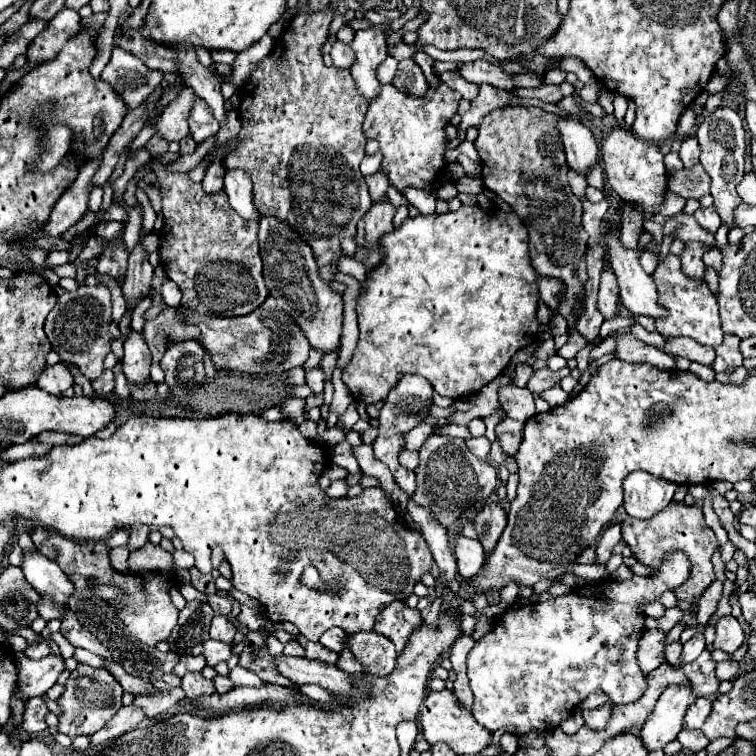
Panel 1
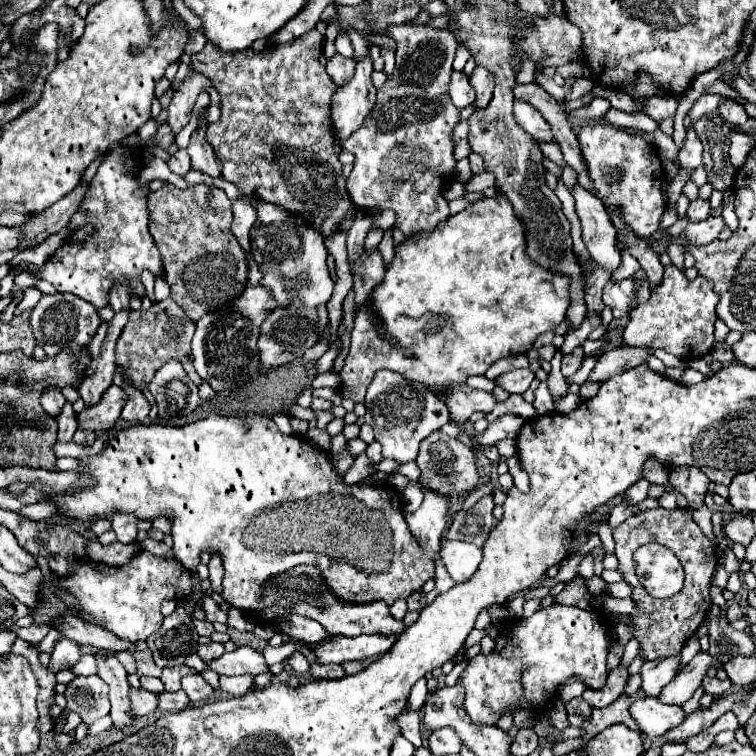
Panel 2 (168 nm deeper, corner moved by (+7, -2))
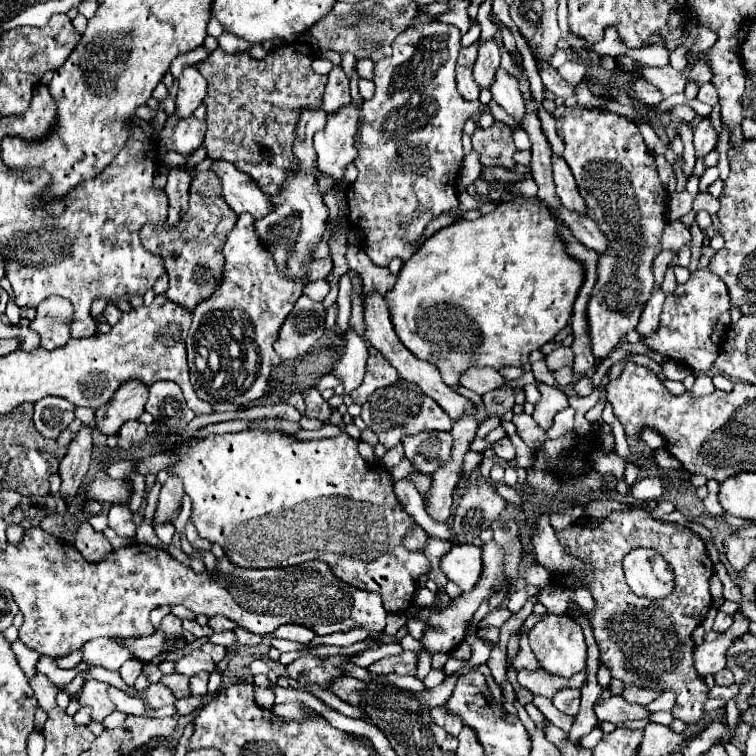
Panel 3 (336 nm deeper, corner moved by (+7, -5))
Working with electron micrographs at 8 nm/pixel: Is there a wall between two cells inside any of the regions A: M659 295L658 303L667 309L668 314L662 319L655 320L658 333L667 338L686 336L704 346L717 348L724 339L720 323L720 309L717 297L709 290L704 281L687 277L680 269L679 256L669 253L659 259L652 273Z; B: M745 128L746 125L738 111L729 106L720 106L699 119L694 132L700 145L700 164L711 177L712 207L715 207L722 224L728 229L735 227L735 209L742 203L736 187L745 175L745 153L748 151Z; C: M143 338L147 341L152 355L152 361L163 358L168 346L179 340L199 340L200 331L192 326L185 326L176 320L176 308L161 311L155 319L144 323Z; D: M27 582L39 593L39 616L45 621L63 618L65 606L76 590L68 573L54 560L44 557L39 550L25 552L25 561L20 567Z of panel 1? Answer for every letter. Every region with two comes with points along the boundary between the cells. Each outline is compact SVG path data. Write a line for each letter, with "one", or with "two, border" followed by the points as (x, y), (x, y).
A: one
B: one
C: one
D: two, border (40, 596), (47, 596), (55, 604), (64, 607)

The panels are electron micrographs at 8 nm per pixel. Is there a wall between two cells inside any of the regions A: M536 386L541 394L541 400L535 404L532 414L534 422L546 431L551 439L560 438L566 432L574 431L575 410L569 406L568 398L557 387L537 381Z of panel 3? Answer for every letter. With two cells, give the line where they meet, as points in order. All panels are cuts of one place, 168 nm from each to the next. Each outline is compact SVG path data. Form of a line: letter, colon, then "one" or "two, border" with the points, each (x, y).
A: two, border (568, 406), (560, 409), (553, 416), (547, 431)

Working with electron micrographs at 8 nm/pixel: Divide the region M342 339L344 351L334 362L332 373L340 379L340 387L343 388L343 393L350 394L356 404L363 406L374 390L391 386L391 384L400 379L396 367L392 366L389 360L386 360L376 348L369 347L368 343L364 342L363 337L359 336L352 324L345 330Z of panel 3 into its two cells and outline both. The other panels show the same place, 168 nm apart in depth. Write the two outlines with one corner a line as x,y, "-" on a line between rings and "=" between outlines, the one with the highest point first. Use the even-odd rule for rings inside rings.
352,324
345,330
342,339
344,351
334,362
332,373
340,379
343,393
350,394
362,383
365,376
369,345
359,336
=
368,348
368,358
365,367
365,376
353,392
350,393
352,400
363,406
374,390
391,386
400,379
396,367
386,360
376,348

